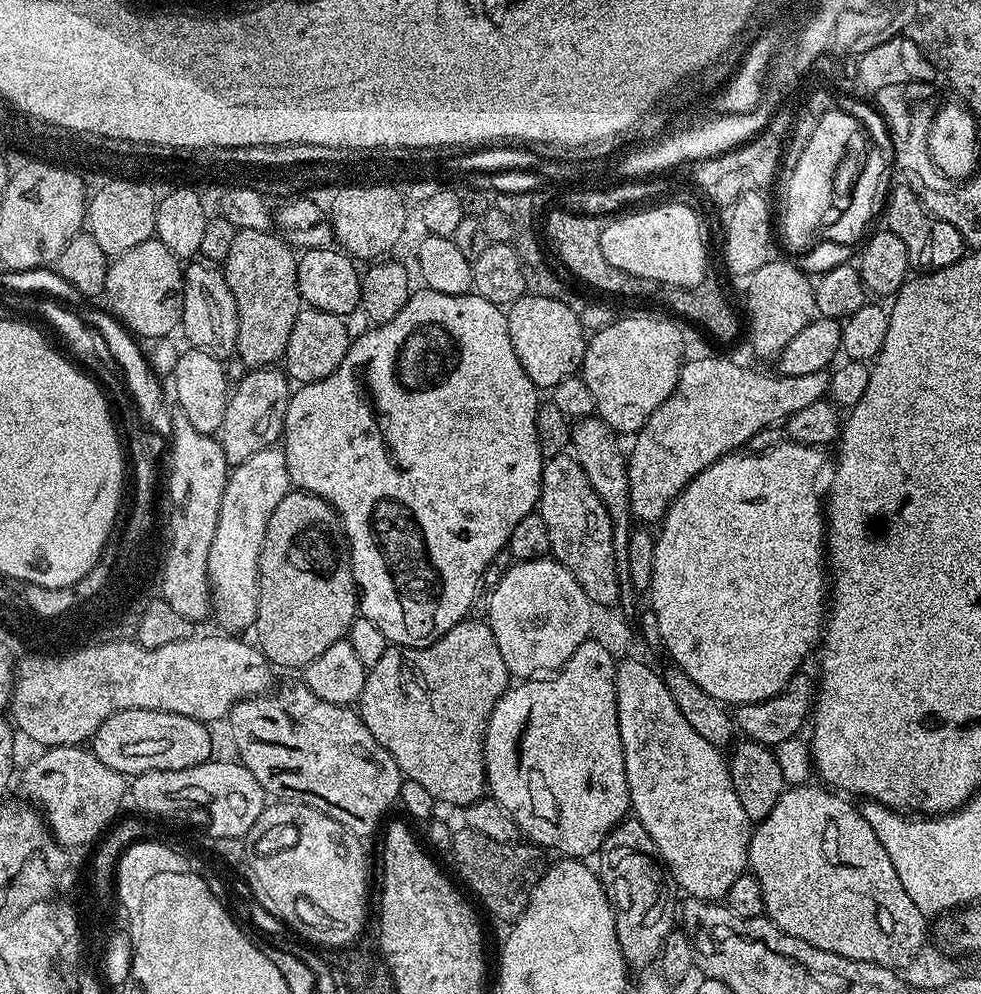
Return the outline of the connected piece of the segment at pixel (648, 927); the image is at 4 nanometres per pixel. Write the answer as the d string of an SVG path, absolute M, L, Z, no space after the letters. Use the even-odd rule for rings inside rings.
M625 818L613 830L598 853L598 875L606 890L606 898L614 912L614 926L618 930L618 946L622 946L622 954L629 969L644 970L649 967L651 960L655 961L661 953L664 940L674 931L674 921L678 916L678 899L676 900L677 885L672 873L660 859L660 851L654 846L650 834L646 834L646 826L635 818Z

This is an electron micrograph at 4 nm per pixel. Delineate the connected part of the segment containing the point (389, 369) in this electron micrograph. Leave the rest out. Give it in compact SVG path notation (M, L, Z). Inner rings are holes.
M427 288L424 292L413 292L405 305L398 310L394 318L385 324L369 327L360 337L353 339L348 345L346 358L326 378L313 384L299 385L289 395L288 409L284 419L284 435L282 451L286 458L288 479L293 489L321 496L340 518L340 527L344 530L344 539L348 542L348 557L352 559L352 577L358 589L358 612L365 616L387 638L389 645L401 648L421 648L430 646L442 634L450 631L472 611L472 603L478 599L481 591L484 571L494 558L494 554L505 551L510 534L514 534L514 526L522 522L522 518L533 515L540 503L540 483L544 473L546 457L540 453L538 434L536 433L536 410L538 407L538 389L534 382L522 370L522 362L518 362L518 354L514 354L514 346L510 346L508 318L505 309L499 304L475 294L455 296L435 292ZM360 376L368 376L368 384L372 384L372 392L376 392L376 404L388 412L388 416L376 416L376 420L384 420L388 424L388 444L392 444L392 452L396 452L396 460L408 468L408 476L404 480L352 480L352 472L320 472L320 460L340 460L340 456L348 456L348 452L328 452L324 448L324 440L320 436L352 436L352 392L360 392L356 384L364 384Z

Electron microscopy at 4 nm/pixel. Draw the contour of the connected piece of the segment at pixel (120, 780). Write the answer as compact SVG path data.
M71 744L70 746L58 746L57 748L44 748L41 751L41 756L36 756L28 765L24 768L24 773L19 773L18 784L20 780L20 788L24 791L23 799L25 801L31 802L39 811L42 813L42 819L47 824L51 836L57 840L58 843L64 844L67 847L76 845L77 843L82 843L84 840L88 840L91 837L95 842L101 839L102 833L121 815L120 803L125 803L126 800L126 777L123 772L115 772L110 770L110 766L106 766L106 762L102 762L93 754L87 747L77 746Z

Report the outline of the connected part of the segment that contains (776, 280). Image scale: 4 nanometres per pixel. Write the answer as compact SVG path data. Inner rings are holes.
M773 258L768 263L758 266L758 270L750 273L743 284L744 308L748 311L746 336L748 332L748 340L758 355L779 357L781 350L786 346L786 342L790 342L790 338L794 338L794 334L798 334L798 330L802 330L817 315L813 281L795 263L787 264L784 260Z

